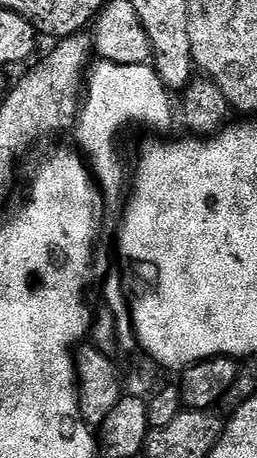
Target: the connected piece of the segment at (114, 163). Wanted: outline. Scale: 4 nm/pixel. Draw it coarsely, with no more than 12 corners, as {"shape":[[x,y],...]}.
{"shape":[[97,61],[74,128],[105,204],[123,205],[127,128],[174,124],[153,65]]}

